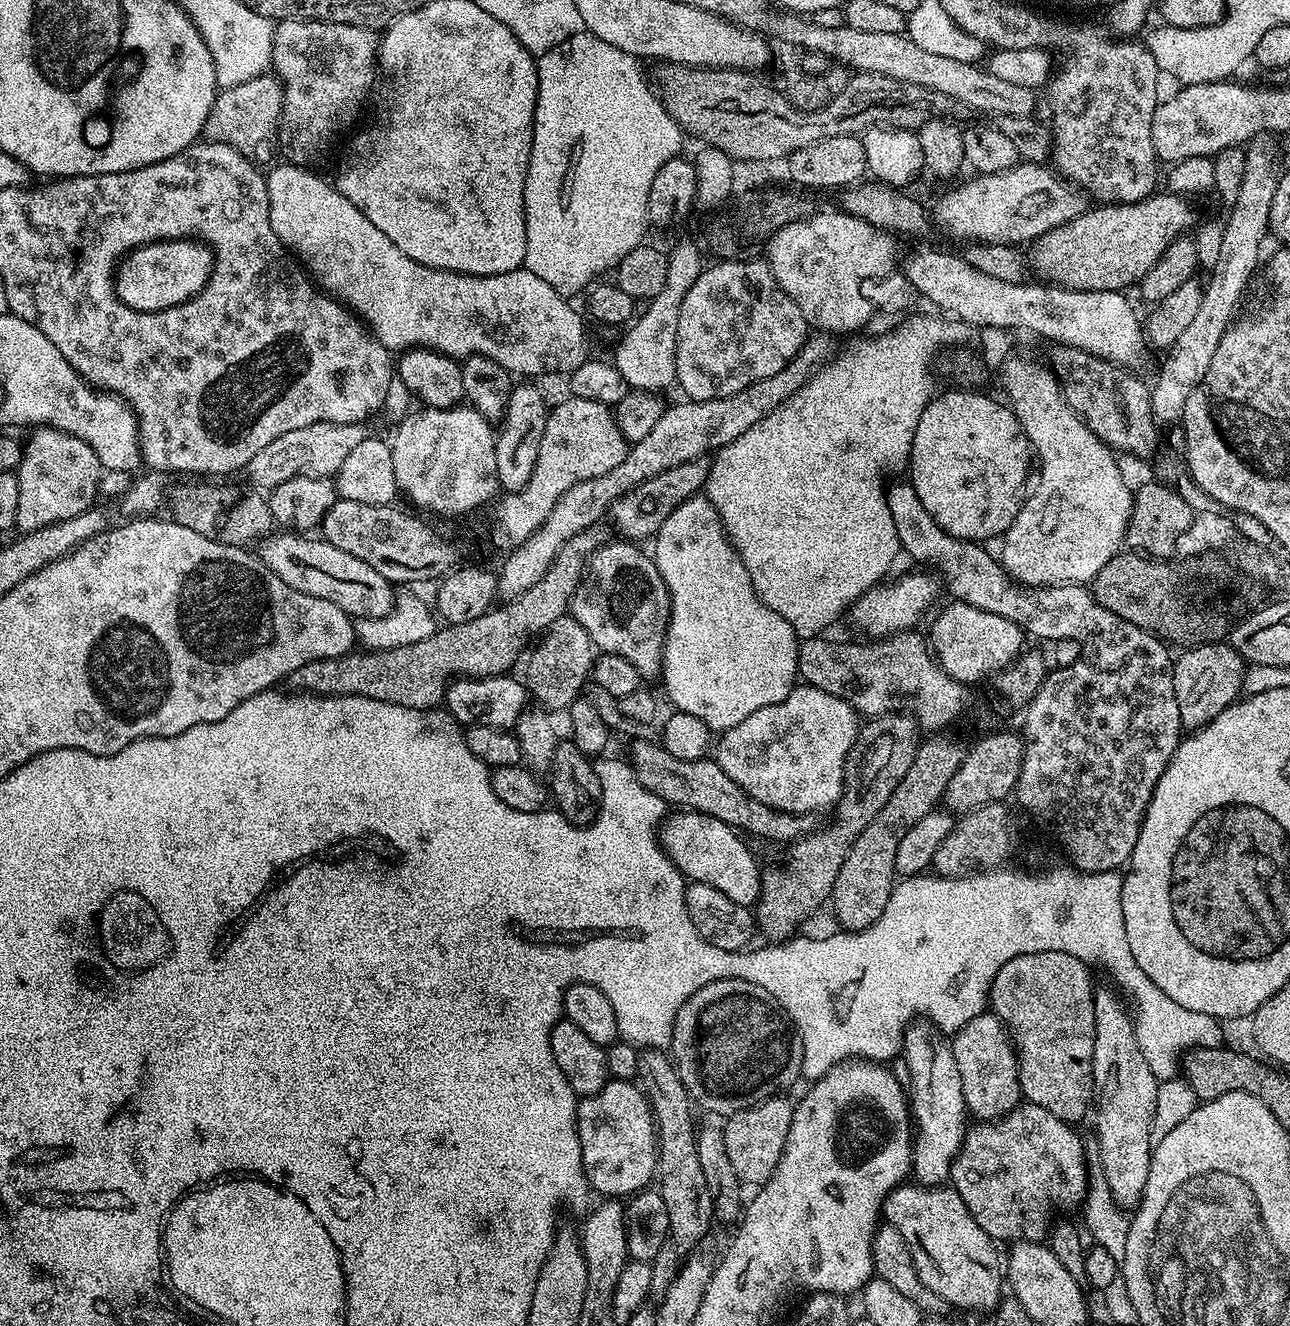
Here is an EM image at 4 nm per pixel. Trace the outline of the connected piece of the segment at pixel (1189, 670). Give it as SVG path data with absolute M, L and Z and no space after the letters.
M1228 642L1198 644L1181 652L1184 653L1175 657L1172 666L1172 681L1174 694L1178 698L1180 722L1188 730L1204 728L1214 718L1218 718L1222 710L1241 699L1246 662Z

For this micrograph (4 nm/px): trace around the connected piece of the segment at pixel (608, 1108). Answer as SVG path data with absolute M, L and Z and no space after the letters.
M609 1079L608 1084L602 1086L602 1090L598 1090L598 1094L583 1097L576 1105L576 1129L578 1130L578 1138L582 1146L582 1166L586 1170L588 1187L593 1193L601 1192L601 1197L604 1198L628 1198L637 1192L645 1191L651 1185L648 1183L653 1183L656 1175L656 1150L658 1147L656 1121L652 1118L652 1108L648 1104L647 1096L644 1095L643 1091L635 1083L626 1080Z

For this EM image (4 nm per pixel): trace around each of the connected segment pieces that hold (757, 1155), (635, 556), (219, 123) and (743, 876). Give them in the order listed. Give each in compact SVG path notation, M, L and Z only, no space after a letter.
M783 1095L771 1096L761 1104L755 1104L741 1112L727 1117L722 1131L726 1138L726 1154L734 1166L734 1174L745 1185L759 1186L766 1183L774 1174L778 1162L782 1158L784 1143L788 1137L788 1127L792 1121L793 1101Z
M609 542L603 544L597 552L592 553L586 561L584 579L580 581L572 596L570 614L590 634L593 645L601 653L609 652L626 658L640 672L641 677L659 677L662 672L662 657L664 655L664 636L668 632L668 620L672 616L670 594L666 584L662 582L662 574L658 574L655 560L643 547L632 542Z
M272 74L255 76L250 78L250 82L242 82L242 86L219 89L216 101L204 123L203 135L211 143L225 144L238 150L242 158L254 165L271 165L278 156L278 133L283 101L284 88Z
M687 810L673 812L676 813L673 816L671 813L661 825L659 837L660 845L674 866L678 866L678 870L689 881L714 886L714 890L722 890L722 894L726 894L726 898L733 902L755 905L760 896L762 868L756 865L751 850L744 845L745 837L713 816Z

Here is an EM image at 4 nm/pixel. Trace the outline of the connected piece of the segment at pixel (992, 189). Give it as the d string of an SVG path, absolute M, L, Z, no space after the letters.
M1021 162L998 174L973 175L936 204L934 220L956 240L977 244L1024 246L1042 234L1078 218L1086 210L1081 189L1040 162Z

